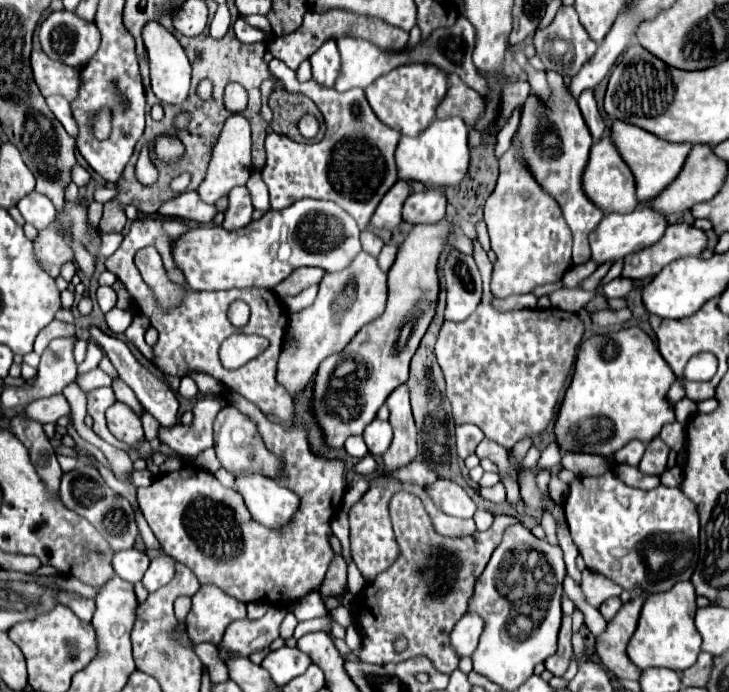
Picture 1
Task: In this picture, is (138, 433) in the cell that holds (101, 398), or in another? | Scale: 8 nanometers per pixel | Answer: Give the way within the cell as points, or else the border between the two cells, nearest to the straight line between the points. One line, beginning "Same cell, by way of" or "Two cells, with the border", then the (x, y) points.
Two cells, with the border (117, 401), (105, 413), (108, 430), (120, 442), (124, 442), (124, 444), (130, 446), (137, 443), (140, 444)

